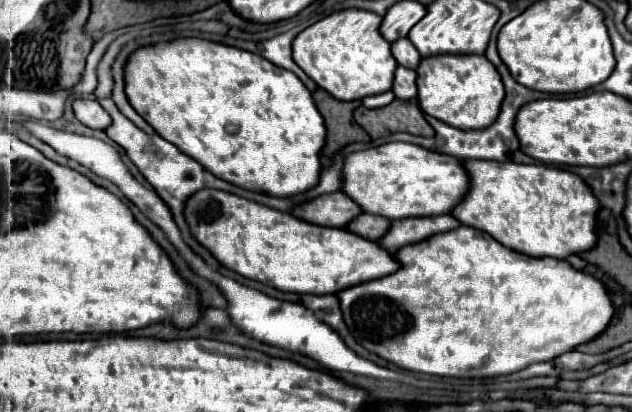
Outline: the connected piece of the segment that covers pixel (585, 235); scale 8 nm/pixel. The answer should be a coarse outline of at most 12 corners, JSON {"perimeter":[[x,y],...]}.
{"perimeter":[[466,161],[452,215],[530,257],[594,247],[570,171]]}

